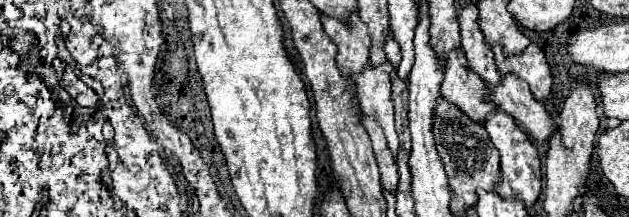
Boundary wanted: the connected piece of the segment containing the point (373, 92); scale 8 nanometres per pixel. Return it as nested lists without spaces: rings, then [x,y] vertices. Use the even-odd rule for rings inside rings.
[[[381,63],[377,67],[367,65],[361,73],[351,77],[357,85],[359,103],[365,115],[375,115],[379,125],[385,131],[389,149],[393,157],[397,155],[397,131],[393,125],[393,101],[391,101],[391,67],[389,63]]]

